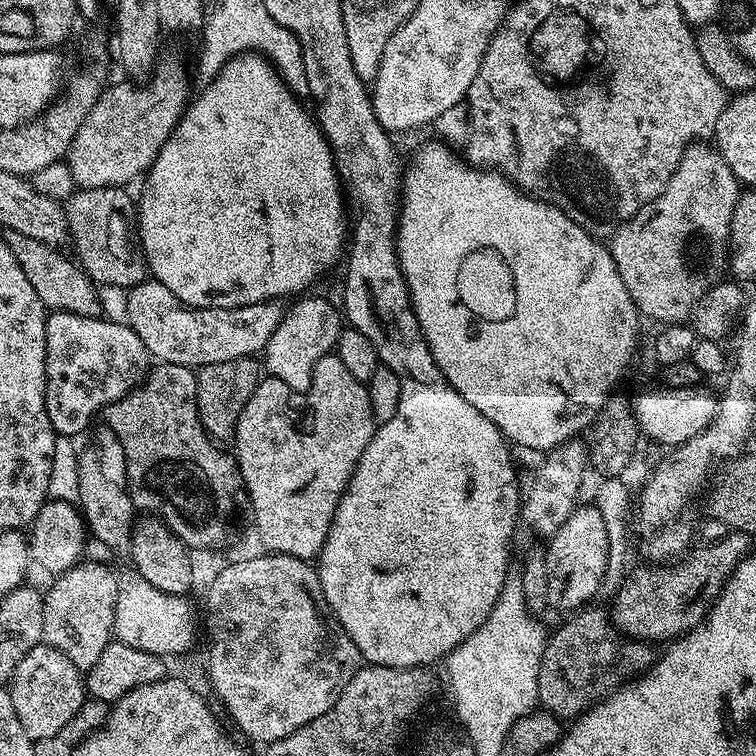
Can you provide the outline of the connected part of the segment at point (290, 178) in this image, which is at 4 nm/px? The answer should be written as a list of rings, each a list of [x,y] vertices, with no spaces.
[[[259,54],[236,56],[226,62],[220,75],[205,88],[208,89],[185,108],[183,118],[177,122],[176,129],[172,131],[142,180],[144,193],[140,200],[138,196],[138,243],[144,251],[144,261],[148,264],[151,279],[162,282],[162,286],[166,286],[166,290],[170,290],[174,298],[190,308],[241,308],[263,300],[285,298],[284,296],[299,297],[311,289],[308,287],[323,272],[330,271],[339,260],[341,263],[346,252],[350,224],[349,221],[344,221],[346,196],[342,191],[340,173],[336,171],[332,147],[328,145],[313,113],[296,101],[299,99],[281,80],[279,73],[272,67],[271,60]]]

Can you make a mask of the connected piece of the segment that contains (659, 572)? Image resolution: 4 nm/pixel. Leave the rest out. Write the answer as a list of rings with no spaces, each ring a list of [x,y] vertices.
[[[732,530],[726,538],[697,547],[667,566],[640,566],[644,568],[630,573],[612,600],[610,619],[615,631],[621,637],[645,642],[671,642],[692,631],[720,599],[726,582],[753,547],[752,540],[749,533]]]

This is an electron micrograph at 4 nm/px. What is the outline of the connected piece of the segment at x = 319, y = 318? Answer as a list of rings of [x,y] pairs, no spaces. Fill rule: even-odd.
[[[312,295],[297,299],[293,303],[297,304],[285,311],[278,330],[270,334],[270,342],[262,353],[262,364],[267,375],[286,382],[292,392],[308,390],[314,378],[314,366],[318,366],[321,358],[335,349],[342,331],[341,309],[337,305],[335,308],[330,301],[323,300],[320,296]]]

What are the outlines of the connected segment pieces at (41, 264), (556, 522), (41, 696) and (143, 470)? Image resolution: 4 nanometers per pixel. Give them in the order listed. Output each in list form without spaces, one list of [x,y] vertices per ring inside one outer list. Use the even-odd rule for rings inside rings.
[[[5,231],[2,238],[6,246],[10,246],[10,254],[14,254],[14,262],[22,266],[22,274],[26,274],[30,286],[34,286],[34,294],[38,294],[38,298],[48,312],[69,312],[83,316],[101,315],[100,300],[96,297],[97,285],[79,263],[59,256],[56,253],[59,251],[51,244],[43,244],[34,238],[26,238],[26,234]]]
[[[573,438],[551,449],[541,459],[539,468],[531,477],[532,489],[527,489],[522,500],[522,507],[518,516],[532,532],[537,532],[543,538],[550,538],[570,518],[570,514],[577,508],[580,487],[584,484],[584,471],[589,471],[588,445],[583,439]]]
[[[43,642],[34,646],[34,650],[30,650],[30,654],[22,658],[22,662],[18,662],[10,681],[10,691],[14,702],[14,714],[18,714],[22,730],[26,730],[33,742],[50,738],[50,734],[58,734],[58,730],[62,730],[62,726],[66,726],[66,722],[70,722],[70,718],[78,714],[86,699],[86,684],[82,679],[81,669],[76,668],[74,662],[70,662],[66,654],[62,654],[62,650],[54,650],[54,646]]]
[[[157,363],[130,394],[104,409],[103,419],[124,451],[128,479],[124,480],[134,508],[157,516],[189,550],[222,547],[231,538],[240,511],[249,507],[248,491],[235,455],[227,456],[202,426],[196,405],[196,372],[186,366]]]

